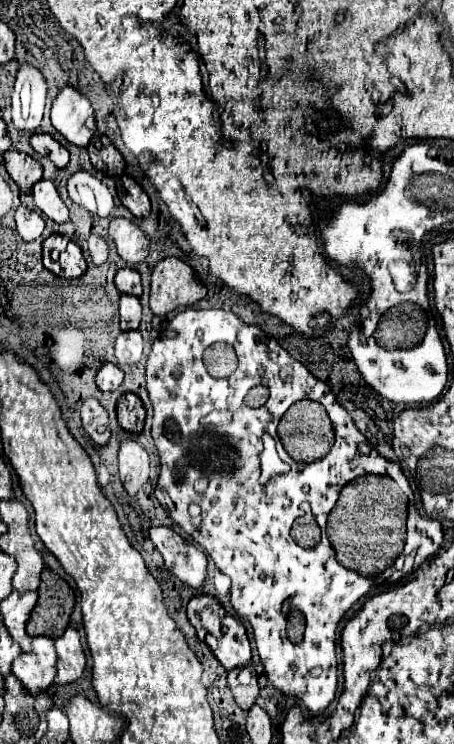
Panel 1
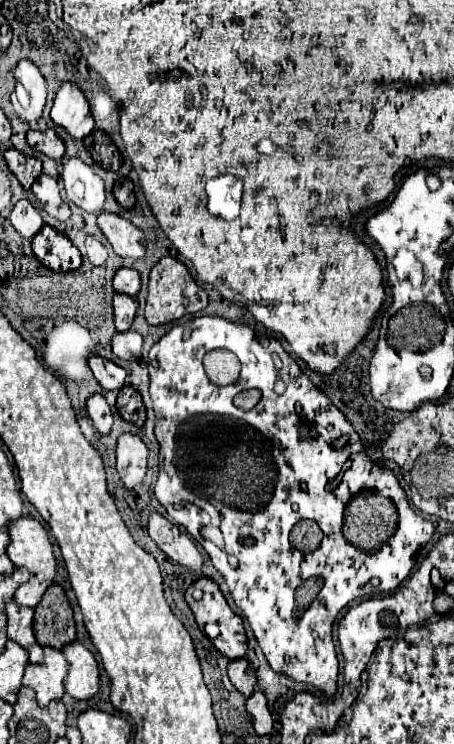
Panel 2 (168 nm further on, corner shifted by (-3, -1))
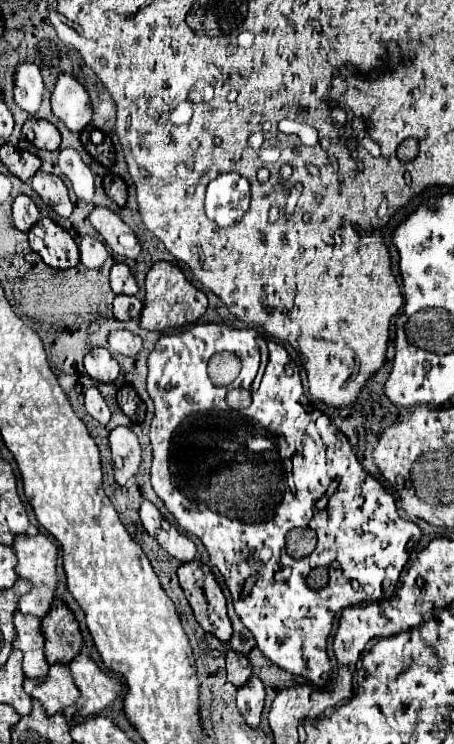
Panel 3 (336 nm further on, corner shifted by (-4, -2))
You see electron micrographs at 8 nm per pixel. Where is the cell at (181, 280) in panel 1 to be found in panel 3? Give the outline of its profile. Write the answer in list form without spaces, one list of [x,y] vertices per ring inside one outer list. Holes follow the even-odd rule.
[[[157,262],[151,266],[145,278],[145,290],[147,290],[147,296],[145,296],[145,304],[139,318],[139,326],[145,330],[179,328],[185,322],[193,324],[207,310],[207,296],[201,290],[197,290],[177,266],[169,262]]]

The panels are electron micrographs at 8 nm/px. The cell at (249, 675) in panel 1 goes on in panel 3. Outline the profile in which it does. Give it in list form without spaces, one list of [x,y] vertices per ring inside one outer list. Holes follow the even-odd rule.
[[[227,650],[227,680],[231,680],[231,684],[235,686],[243,686],[249,676],[251,676],[249,660],[235,650]]]

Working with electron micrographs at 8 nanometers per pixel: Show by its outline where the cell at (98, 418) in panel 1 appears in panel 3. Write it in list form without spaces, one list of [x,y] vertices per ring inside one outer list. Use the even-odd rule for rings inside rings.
[[[89,388],[85,392],[85,408],[87,412],[101,424],[107,424],[109,418],[111,418],[111,412],[109,412],[109,406],[105,402],[105,398],[101,396],[101,392],[97,388]]]

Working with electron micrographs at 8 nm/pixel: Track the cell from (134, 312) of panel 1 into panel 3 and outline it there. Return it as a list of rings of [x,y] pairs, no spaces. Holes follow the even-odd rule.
[[[115,296],[113,314],[117,320],[137,320],[141,314],[141,302],[135,296]]]

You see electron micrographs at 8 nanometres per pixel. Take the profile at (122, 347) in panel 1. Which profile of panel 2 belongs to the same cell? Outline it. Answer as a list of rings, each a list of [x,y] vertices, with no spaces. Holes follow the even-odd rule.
[[[124,331],[124,333],[116,333],[112,337],[112,351],[116,357],[120,359],[136,359],[140,357],[142,351],[142,335],[136,331]]]

